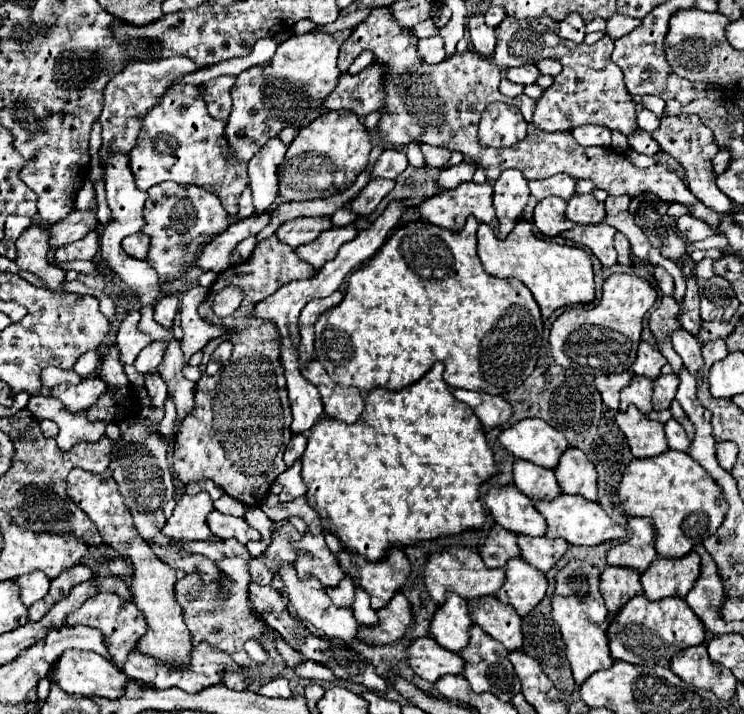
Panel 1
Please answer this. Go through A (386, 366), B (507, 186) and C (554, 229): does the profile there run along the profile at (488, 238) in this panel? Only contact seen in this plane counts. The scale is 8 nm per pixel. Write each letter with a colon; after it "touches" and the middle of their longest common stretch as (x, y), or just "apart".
A: touches (505, 278)
B: touches (509, 232)
C: touches (542, 235)

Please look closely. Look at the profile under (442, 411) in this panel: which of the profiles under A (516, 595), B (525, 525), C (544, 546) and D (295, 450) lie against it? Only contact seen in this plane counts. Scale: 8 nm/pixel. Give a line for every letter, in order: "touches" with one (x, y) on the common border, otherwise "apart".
A: apart
B: touches (483, 502)
C: apart
D: touches (305, 447)

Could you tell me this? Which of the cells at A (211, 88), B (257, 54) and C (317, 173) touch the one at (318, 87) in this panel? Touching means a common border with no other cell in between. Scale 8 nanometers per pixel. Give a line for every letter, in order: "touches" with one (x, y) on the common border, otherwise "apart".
A: touches (231, 97)
B: touches (266, 61)
C: touches (311, 122)

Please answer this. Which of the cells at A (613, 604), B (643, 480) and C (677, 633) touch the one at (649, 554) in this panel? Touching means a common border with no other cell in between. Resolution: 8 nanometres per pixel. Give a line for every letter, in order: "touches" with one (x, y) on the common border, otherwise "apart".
A: touches (626, 568)
B: touches (653, 529)
C: apart

